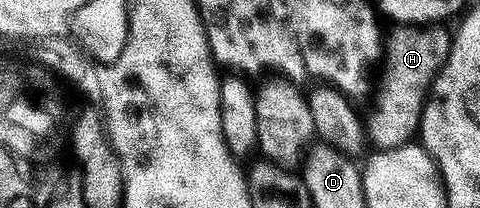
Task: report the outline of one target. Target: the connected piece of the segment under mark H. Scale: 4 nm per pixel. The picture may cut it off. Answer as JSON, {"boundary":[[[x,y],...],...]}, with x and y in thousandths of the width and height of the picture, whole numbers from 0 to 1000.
{"boundary":[[[825,120],[804,168],[804,303],[808,332],[792,409],[783,538],[765,587],[763,625],[773,702],[783,716],[838,707],[875,620],[883,538],[908,361],[921,332],[942,231],[942,168],[925,120]]]}

